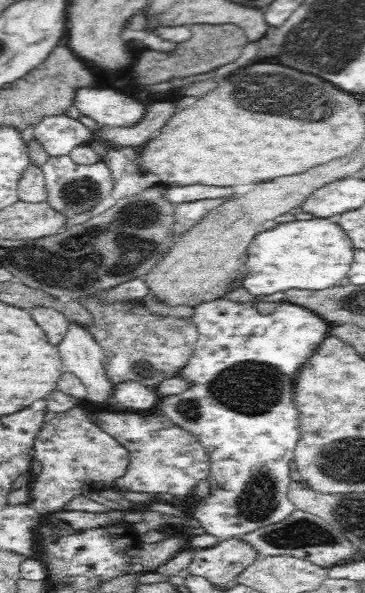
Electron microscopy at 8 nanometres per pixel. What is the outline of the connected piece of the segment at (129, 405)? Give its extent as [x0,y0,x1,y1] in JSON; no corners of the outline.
[110,381,160,411]

